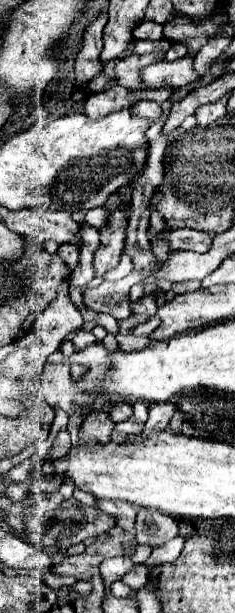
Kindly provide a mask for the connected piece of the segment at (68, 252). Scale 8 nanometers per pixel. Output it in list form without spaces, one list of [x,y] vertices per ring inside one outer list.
[[[70,242],[70,244],[62,244],[60,248],[58,248],[58,254],[62,256],[62,260],[66,262],[66,264],[70,264],[72,268],[78,264],[78,258],[80,258],[80,248],[74,248],[74,244]]]

